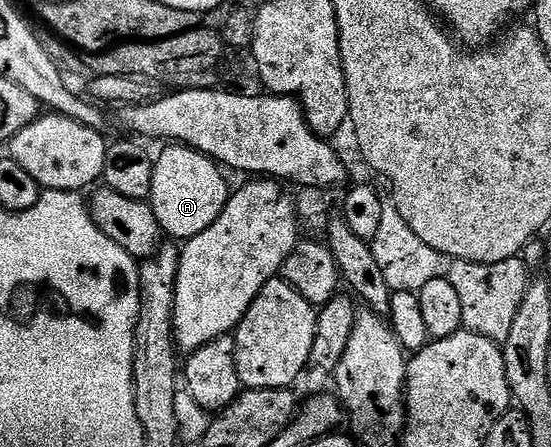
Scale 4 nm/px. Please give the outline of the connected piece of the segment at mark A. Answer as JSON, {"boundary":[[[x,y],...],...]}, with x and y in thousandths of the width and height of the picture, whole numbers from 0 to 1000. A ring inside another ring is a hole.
{"boundary":[[[307,320],[298,327],[299,333],[292,345],[283,345],[278,365],[278,398],[274,400],[274,427],[270,430],[270,456],[278,463],[278,479],[285,483],[287,499],[292,501],[294,515],[307,521],[323,541],[334,544],[345,539],[354,526],[376,517],[390,490],[408,470],[408,459],[416,452],[419,414],[408,407],[410,389],[403,371],[381,351],[372,351],[358,333],[345,333],[341,324],[323,324]]]}

